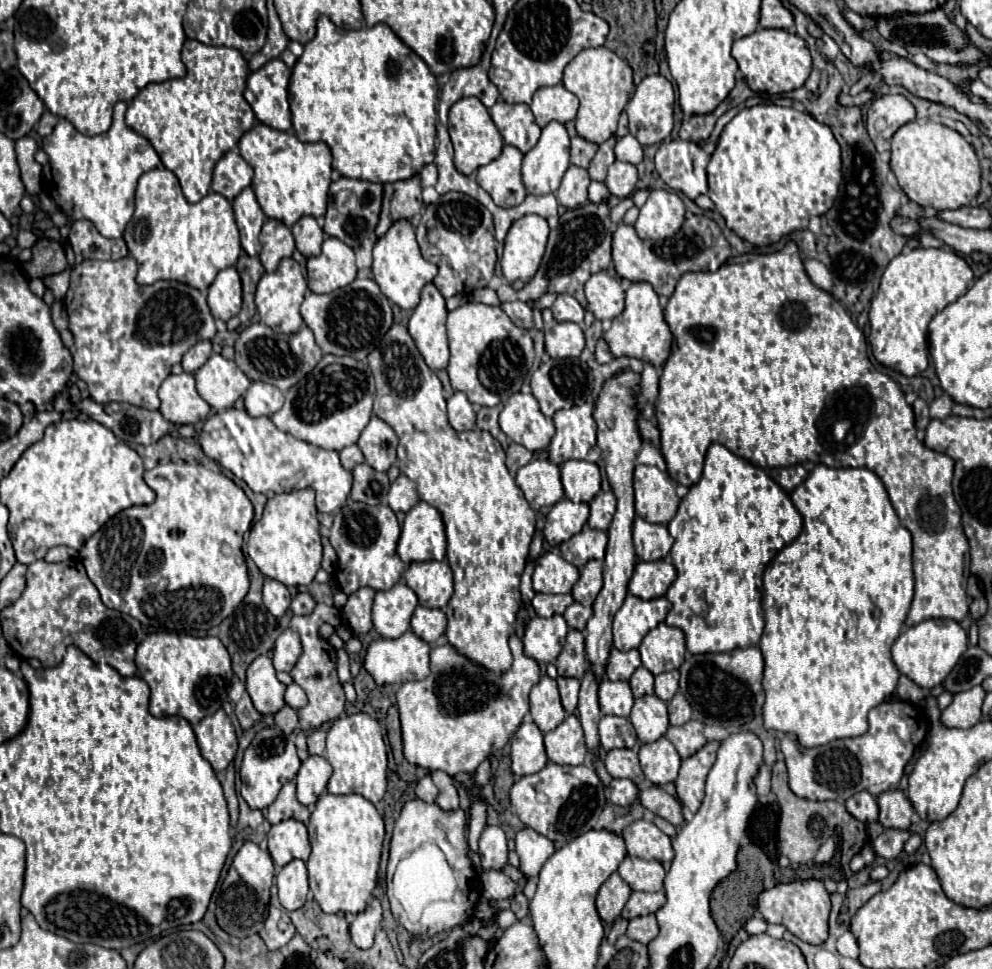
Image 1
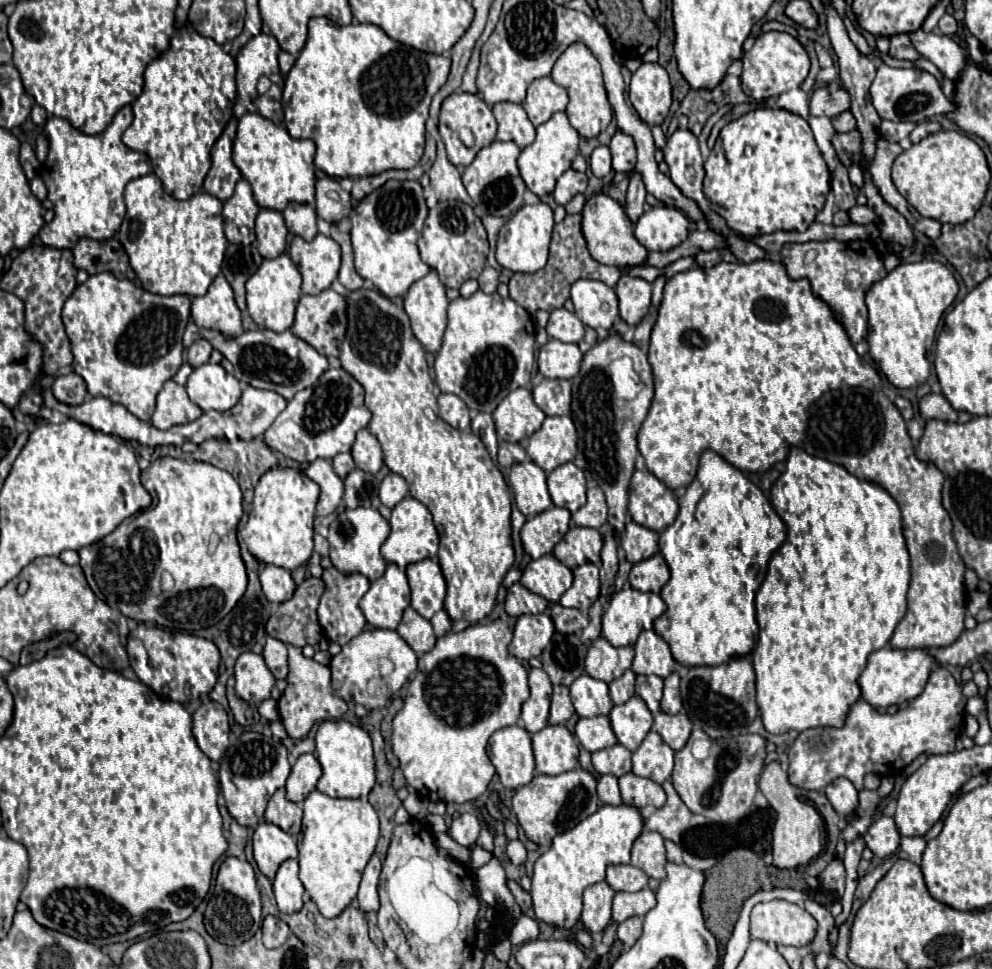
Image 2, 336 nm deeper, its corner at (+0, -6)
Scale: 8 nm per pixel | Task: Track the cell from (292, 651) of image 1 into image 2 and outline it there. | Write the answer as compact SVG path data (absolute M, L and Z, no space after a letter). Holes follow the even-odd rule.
M269 636L263 648L263 658L275 678L287 676L287 646L281 640L275 640Z

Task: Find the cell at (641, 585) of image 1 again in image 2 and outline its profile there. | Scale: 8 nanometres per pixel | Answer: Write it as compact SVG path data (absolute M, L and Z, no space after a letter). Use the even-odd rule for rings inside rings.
M655 554L647 560L633 564L629 572L629 584L641 592L659 594L661 588L667 584L667 580L669 580L669 568L661 554Z

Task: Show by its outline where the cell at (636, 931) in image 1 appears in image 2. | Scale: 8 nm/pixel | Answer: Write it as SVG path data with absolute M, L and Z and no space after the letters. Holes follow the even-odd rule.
M629 918L617 926L617 938L623 942L625 948L631 948L639 940L641 930L643 930L643 918Z

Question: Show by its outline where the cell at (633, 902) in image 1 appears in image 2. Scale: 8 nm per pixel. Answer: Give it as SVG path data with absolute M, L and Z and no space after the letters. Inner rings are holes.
M643 888L639 892L615 892L613 920L623 922L631 916L645 916L655 904L655 894L649 888Z

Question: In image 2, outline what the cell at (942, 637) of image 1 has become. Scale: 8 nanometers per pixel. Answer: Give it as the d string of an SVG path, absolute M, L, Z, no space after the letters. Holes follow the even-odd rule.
M885 646L869 656L867 668L859 676L861 698L867 700L873 708L889 708L893 704L913 700L923 692L933 664L935 658L927 650L895 650Z

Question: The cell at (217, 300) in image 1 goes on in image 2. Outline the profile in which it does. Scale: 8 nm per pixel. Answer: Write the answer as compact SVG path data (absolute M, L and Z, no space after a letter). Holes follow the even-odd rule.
M223 274L211 282L205 296L193 298L191 316L197 326L223 332L227 338L235 338L243 332L241 310L237 308L233 290Z

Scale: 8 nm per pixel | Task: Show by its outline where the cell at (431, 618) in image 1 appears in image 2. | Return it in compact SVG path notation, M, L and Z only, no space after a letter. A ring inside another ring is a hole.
M407 608L403 612L401 630L397 628L397 632L415 652L429 652L435 646L435 632L431 622L419 616L413 608Z

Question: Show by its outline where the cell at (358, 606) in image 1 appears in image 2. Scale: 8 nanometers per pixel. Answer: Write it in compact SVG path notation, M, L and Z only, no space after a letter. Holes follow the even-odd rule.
M335 566L323 570L321 580L325 582L325 592L323 592L319 608L317 608L319 624L323 626L323 632L331 642L337 642L337 644L343 646L351 638L361 634L365 624L367 624L367 620L365 620L365 616L363 616L363 612L359 608L359 600L369 590L369 580L363 574L343 574Z

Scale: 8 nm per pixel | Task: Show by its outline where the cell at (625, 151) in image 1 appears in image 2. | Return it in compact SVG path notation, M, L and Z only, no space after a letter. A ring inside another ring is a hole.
M597 146L593 150L591 160L589 160L589 168L591 168L593 176L597 176L597 178L605 178L611 172L611 154L609 154L607 146Z

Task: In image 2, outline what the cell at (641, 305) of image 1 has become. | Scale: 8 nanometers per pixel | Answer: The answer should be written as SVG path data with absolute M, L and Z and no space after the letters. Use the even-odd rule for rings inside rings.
M623 274L615 292L619 298L621 318L631 326L639 324L651 306L651 284L643 278Z

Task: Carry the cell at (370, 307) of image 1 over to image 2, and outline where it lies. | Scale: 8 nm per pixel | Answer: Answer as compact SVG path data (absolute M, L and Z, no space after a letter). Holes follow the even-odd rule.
M323 290L317 296L311 294L303 294L299 298L297 304L297 312L295 312L295 322L291 326L291 332L295 332L295 336L299 336L301 340L307 340L307 344L311 344L319 354L323 356L339 356L337 344L345 334L347 328L347 314L345 314L347 302L343 294L337 294L335 290Z

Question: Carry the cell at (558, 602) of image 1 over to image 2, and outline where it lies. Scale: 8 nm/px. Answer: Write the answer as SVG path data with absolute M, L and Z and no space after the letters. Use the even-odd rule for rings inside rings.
M519 582L507 588L507 598L505 598L505 612L509 616L519 617L521 614L539 614L549 608L549 602L527 588L523 588Z

